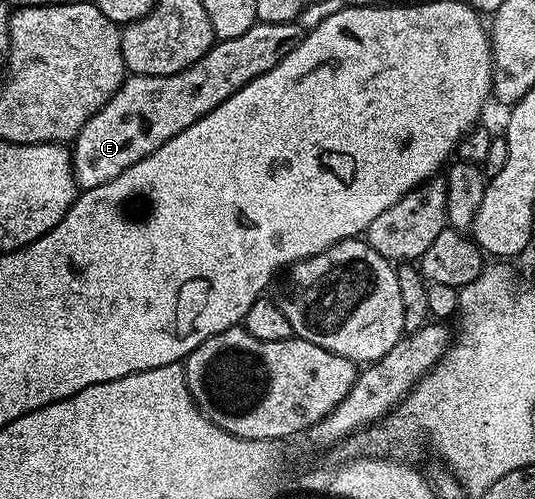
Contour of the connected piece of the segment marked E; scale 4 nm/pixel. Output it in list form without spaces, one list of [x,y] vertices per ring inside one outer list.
[[[262,21],[239,39],[217,41],[189,69],[175,75],[126,76],[116,95],[77,132],[71,145],[73,174],[82,190],[94,189],[111,179],[119,179],[127,167],[147,159],[163,143],[175,139],[179,131],[187,131],[203,115],[215,111],[219,103],[231,99],[251,79],[271,71],[295,47],[301,44],[300,24]]]

